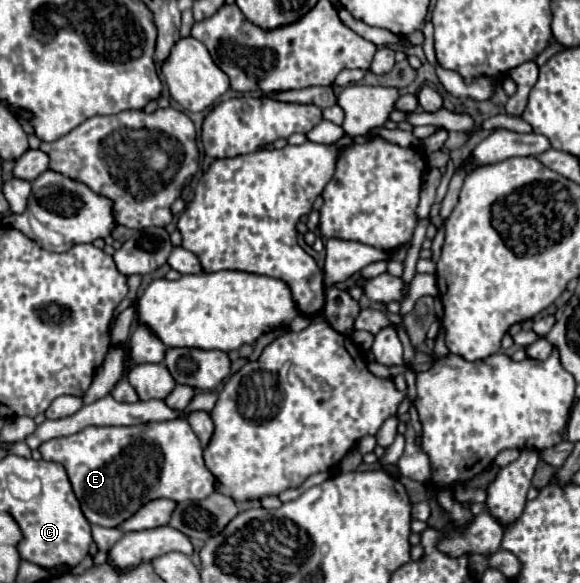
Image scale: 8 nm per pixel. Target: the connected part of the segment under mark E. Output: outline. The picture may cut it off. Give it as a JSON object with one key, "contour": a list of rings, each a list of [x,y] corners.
{"contour":[[[185,417],[133,427],[85,427],[77,435],[51,439],[39,447],[45,461],[61,463],[89,523],[119,527],[153,499],[199,501],[213,493],[213,475],[203,463],[203,447]]]}

